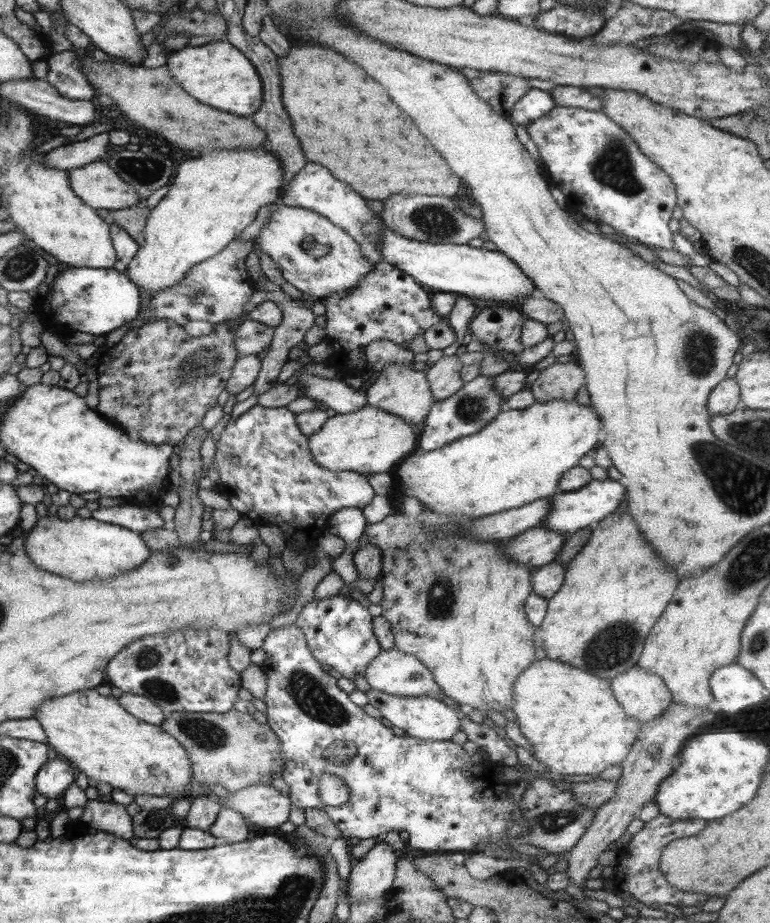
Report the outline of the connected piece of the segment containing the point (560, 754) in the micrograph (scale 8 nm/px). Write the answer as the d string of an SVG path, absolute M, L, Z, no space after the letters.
M536 659L522 674L518 675L513 686L512 710L518 714L518 726L522 734L536 748L534 758L538 758L546 770L554 772L557 777L577 779L597 775L611 766L626 760L632 745L641 733L641 724L630 718L618 706L618 700L612 694L610 680L598 678L592 672L562 664L557 660Z

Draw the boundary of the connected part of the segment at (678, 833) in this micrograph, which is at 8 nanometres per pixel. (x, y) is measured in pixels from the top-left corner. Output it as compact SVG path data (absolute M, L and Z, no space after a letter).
M659 814L650 821L645 822L643 830L632 835L632 838L625 843L619 844L617 871L613 880L618 891L628 892L630 896L634 896L636 900L644 903L646 906L662 906L662 904L672 904L672 906L700 906L707 901L708 896L704 893L685 891L672 886L663 875L659 867L659 860L662 849L676 838L686 838L686 836L694 836L698 834L702 828L706 826L706 822L702 820L672 820L665 814Z

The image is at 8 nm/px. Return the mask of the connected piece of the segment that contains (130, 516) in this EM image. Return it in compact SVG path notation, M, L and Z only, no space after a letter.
M122 502L112 508L100 507L92 512L92 518L102 518L102 522L110 522L141 534L164 526L159 512L130 502Z

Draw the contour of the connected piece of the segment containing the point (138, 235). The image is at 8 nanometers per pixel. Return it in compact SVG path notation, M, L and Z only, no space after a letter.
M146 202L134 206L124 207L120 210L109 210L109 220L123 228L142 248L145 244L144 230L146 221L152 210L148 209Z

